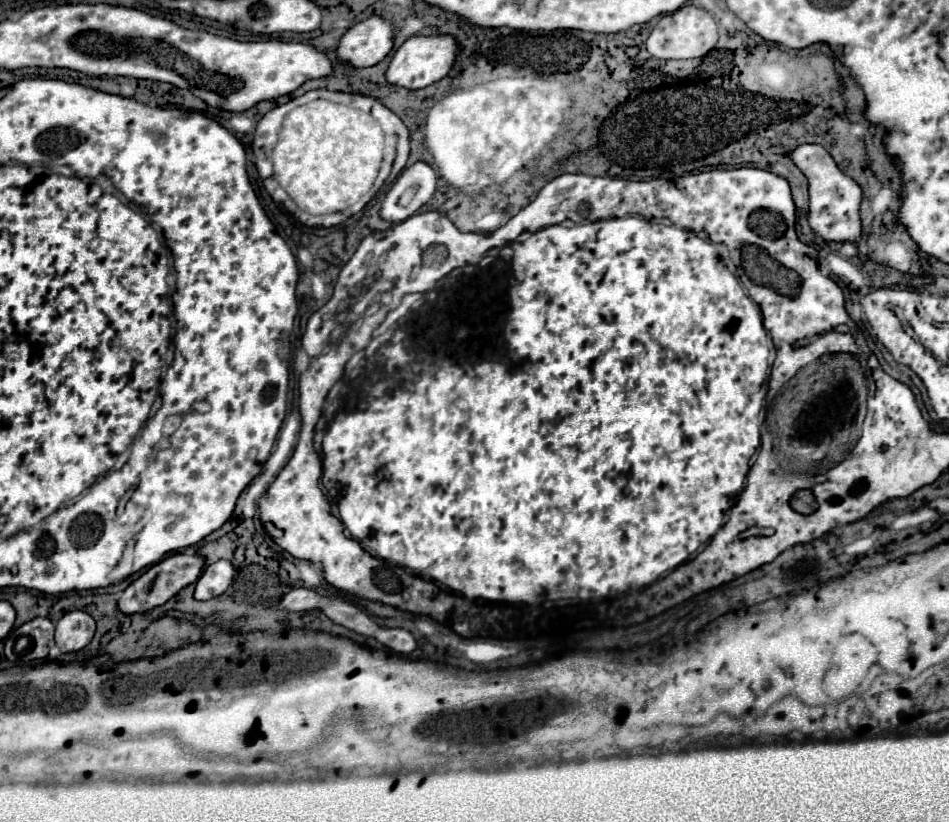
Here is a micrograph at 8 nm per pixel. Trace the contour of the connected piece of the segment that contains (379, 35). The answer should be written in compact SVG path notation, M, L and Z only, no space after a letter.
M369 16L349 28L339 44L337 56L355 68L375 66L393 50L395 28L381 16Z

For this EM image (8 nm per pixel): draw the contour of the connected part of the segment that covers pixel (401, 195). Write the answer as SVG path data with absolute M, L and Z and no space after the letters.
M415 162L405 168L381 204L381 218L399 224L427 204L435 192L435 170L425 162Z

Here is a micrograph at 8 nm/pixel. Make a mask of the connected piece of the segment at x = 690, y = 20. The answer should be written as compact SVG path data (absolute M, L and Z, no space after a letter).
M683 6L673 14L663 16L647 38L647 50L655 58L703 58L717 44L717 22L713 16L697 6Z

